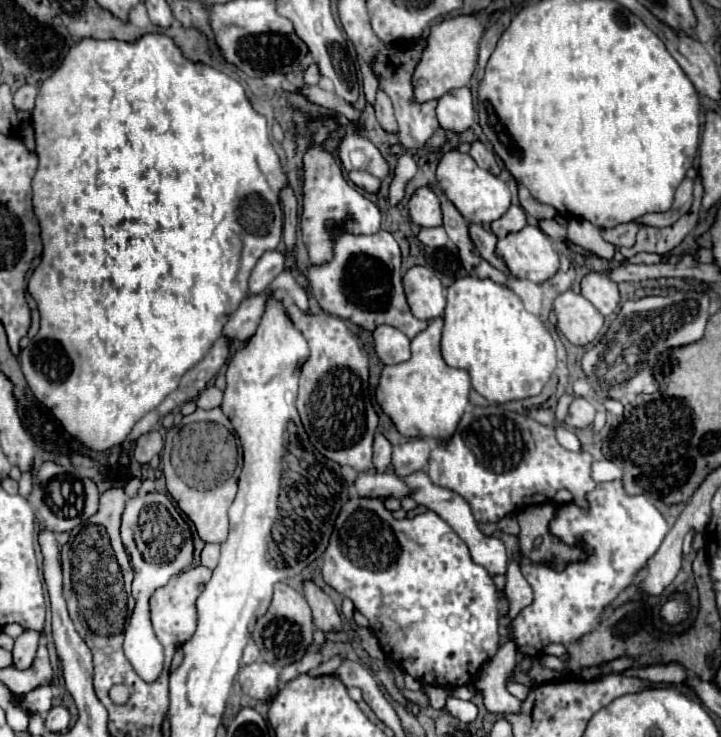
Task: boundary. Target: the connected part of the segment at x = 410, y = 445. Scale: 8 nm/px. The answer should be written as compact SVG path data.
M424 438L408 440L400 446L394 446L392 452L392 470L398 476L408 476L412 472L424 470L428 466L430 444Z

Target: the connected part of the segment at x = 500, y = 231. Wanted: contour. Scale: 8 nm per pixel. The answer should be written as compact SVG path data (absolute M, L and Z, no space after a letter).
M510 206L508 208L508 212L502 216L502 218L498 218L498 220L494 220L492 222L492 232L498 236L498 238L504 238L506 234L510 234L510 232L518 232L518 230L522 230L526 226L526 214L524 214L524 210L520 208L520 206Z

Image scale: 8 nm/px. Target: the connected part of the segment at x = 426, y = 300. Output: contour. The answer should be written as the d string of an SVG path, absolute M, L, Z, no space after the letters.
M412 266L404 274L404 292L410 310L420 320L434 320L446 308L446 294L440 278L430 266Z

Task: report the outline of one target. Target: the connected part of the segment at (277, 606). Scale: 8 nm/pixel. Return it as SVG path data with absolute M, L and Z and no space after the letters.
M278 582L274 586L274 598L270 602L270 608L262 618L258 618L252 630L252 640L260 648L262 658L266 662L274 664L276 668L284 668L286 664L296 662L304 656L306 648L312 644L312 630L314 630L314 624L312 624L310 606L302 596L302 592L294 590L286 582Z

